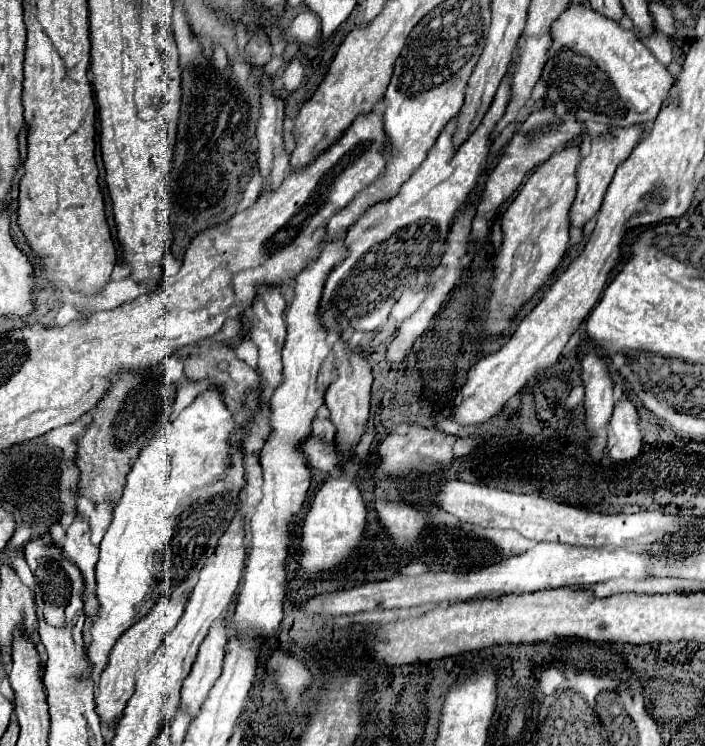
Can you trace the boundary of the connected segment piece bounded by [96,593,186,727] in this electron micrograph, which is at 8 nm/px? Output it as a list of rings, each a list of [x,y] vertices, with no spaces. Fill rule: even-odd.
[[[186,593],[180,597],[164,597],[160,599],[150,613],[140,619],[138,623],[134,623],[120,639],[118,643],[112,647],[110,651],[110,663],[104,669],[104,673],[100,675],[100,681],[96,683],[96,713],[100,715],[102,725],[110,727],[124,711],[124,703],[128,703],[128,699],[132,697],[134,691],[134,679],[136,673],[140,671],[140,667],[148,661],[148,657],[160,647],[164,635],[168,635],[168,631],[172,631],[176,627],[176,623],[180,621],[180,615],[184,611],[186,605]]]

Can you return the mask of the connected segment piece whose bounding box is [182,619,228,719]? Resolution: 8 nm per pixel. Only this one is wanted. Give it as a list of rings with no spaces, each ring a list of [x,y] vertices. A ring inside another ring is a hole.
[[[218,619],[210,627],[206,639],[202,641],[198,657],[192,665],[192,671],[184,679],[184,685],[182,685],[182,705],[186,707],[192,719],[200,713],[200,707],[204,699],[208,697],[208,691],[220,677],[226,643],[228,643],[228,633],[226,633],[224,621]]]

